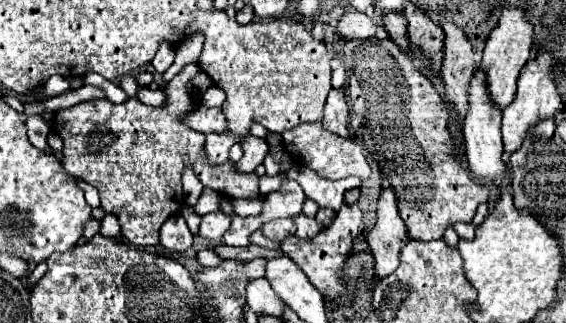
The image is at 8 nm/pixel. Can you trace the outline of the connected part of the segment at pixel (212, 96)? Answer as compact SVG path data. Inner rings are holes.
M216 86L208 88L208 90L204 92L204 96L202 96L202 104L206 107L221 108L222 102L224 102L224 92L222 92L220 88L216 88Z

